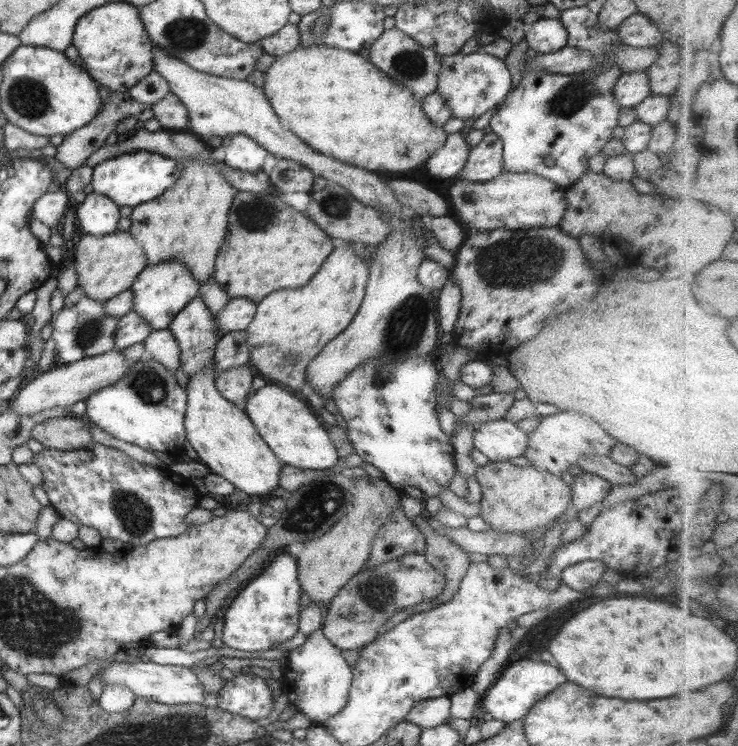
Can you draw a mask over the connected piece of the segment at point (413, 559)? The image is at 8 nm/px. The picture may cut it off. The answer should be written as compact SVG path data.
M407 553L396 560L365 568L338 592L324 609L322 632L341 650L356 650L376 640L380 629L392 616L404 608L432 601L445 590L445 576L437 571L422 553Z

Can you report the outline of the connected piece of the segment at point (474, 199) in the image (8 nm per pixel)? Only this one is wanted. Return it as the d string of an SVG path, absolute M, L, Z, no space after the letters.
M507 171L486 183L458 180L451 187L449 201L469 233L492 232L496 228L519 230L558 227L567 207L564 189L550 180L531 173Z

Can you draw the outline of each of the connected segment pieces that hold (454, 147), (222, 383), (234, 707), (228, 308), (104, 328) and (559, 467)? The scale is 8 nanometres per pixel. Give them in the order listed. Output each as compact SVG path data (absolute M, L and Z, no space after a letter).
M456 132L447 134L445 145L434 152L434 154L425 162L428 174L435 179L457 178L461 173L470 145L466 140L467 134Z
M234 367L221 371L214 382L222 396L236 404L241 400L247 400L253 393L252 379L254 377L255 370L253 368Z
M244 672L235 674L234 679L227 679L226 684L224 684L217 696L218 708L223 711L228 711L234 713L235 715L240 715L244 718L256 721L261 718L268 718L270 711L274 710L274 695L270 693L270 689L266 684L266 681L257 675L249 675Z
M230 298L217 316L217 326L226 333L245 330L254 319L257 303L247 298Z
M76 286L68 296L65 296L62 309L52 314L51 318L51 337L55 341L54 352L58 361L72 364L116 348L114 337L119 319L105 316L104 305L106 301L92 300L80 286Z
M560 411L545 416L533 431L527 433L528 448L524 452L530 466L551 472L559 477L572 464L580 464L584 455L609 456L617 440L610 436L598 423L582 413Z

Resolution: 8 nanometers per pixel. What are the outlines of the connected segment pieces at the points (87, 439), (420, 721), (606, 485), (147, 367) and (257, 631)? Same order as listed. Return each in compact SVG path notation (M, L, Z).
M77 416L50 418L32 428L30 438L38 440L46 449L60 451L82 450L91 448L92 433L90 425Z
M440 696L416 702L406 714L404 720L426 729L444 724L446 718L450 715L451 700L447 696Z
M583 471L574 477L574 483L571 484L572 498L570 502L580 511L588 508L596 502L606 498L613 484L608 480Z
M141 357L131 364L122 380L99 389L84 401L86 416L92 423L128 444L165 456L186 442L186 389L176 381L175 373L158 360Z
M279 551L268 568L238 593L224 614L221 644L246 652L277 648L298 632L301 587L298 581L297 558Z

